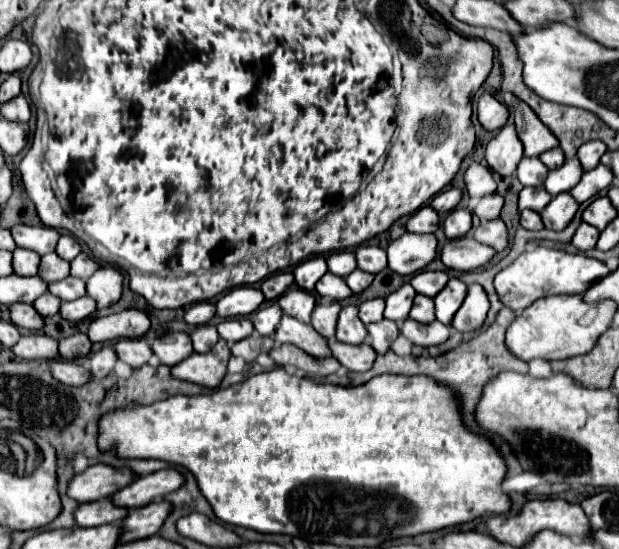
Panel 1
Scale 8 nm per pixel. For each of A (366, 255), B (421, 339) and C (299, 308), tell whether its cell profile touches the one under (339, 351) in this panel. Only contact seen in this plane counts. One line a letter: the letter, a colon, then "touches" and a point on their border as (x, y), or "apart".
A: apart
B: apart
C: apart

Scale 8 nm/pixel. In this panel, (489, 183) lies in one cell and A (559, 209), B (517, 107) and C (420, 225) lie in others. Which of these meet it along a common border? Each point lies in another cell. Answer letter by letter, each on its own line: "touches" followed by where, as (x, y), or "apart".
A: apart
B: apart
C: apart

